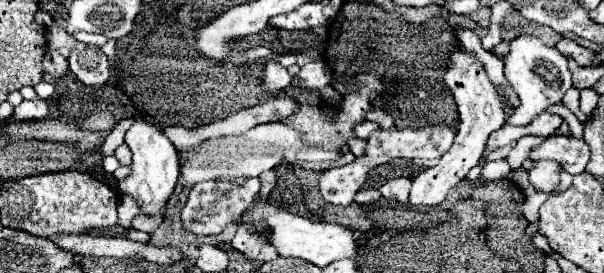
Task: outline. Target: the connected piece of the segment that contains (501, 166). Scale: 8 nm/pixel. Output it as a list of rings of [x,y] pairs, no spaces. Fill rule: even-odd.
[[[506,160],[486,162],[481,171],[480,177],[485,181],[500,180],[507,177],[510,167]]]

